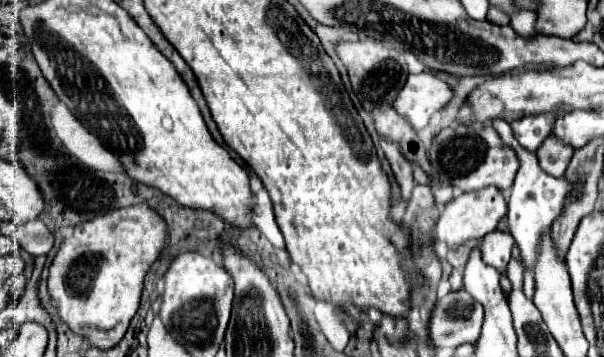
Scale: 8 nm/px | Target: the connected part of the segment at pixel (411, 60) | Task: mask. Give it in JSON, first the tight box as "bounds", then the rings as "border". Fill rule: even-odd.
{"bounds":[393,52,453,130],"border":[[[411,52],[405,55],[409,78],[393,102],[393,108],[407,116],[415,130],[423,130],[429,118],[453,98],[453,90],[445,80],[429,73],[429,67]]]}

